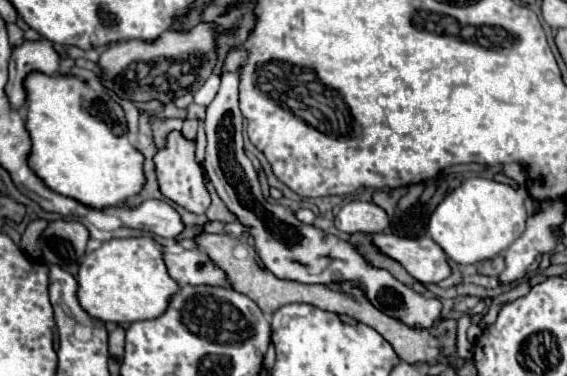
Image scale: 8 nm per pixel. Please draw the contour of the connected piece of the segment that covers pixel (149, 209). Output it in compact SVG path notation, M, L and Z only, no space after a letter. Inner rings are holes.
M146 200L138 208L108 208L108 214L118 214L128 228L140 228L164 238L176 238L186 228L180 214L164 200Z

